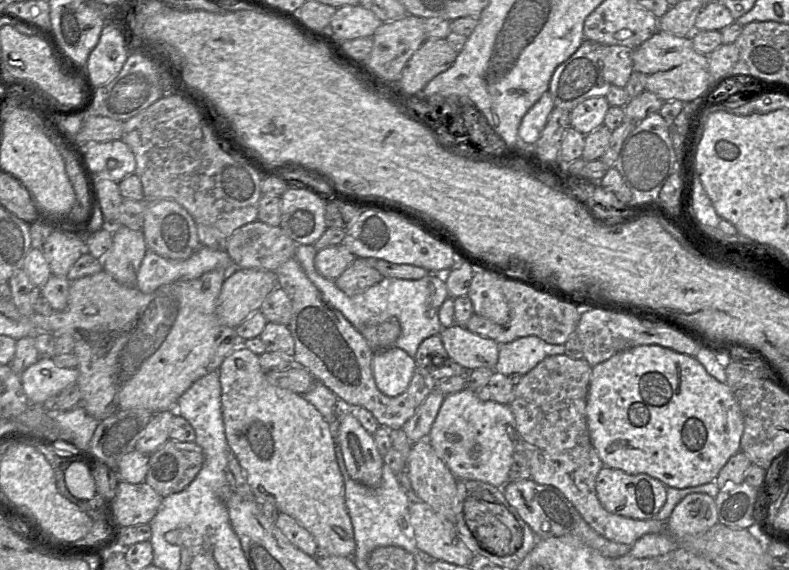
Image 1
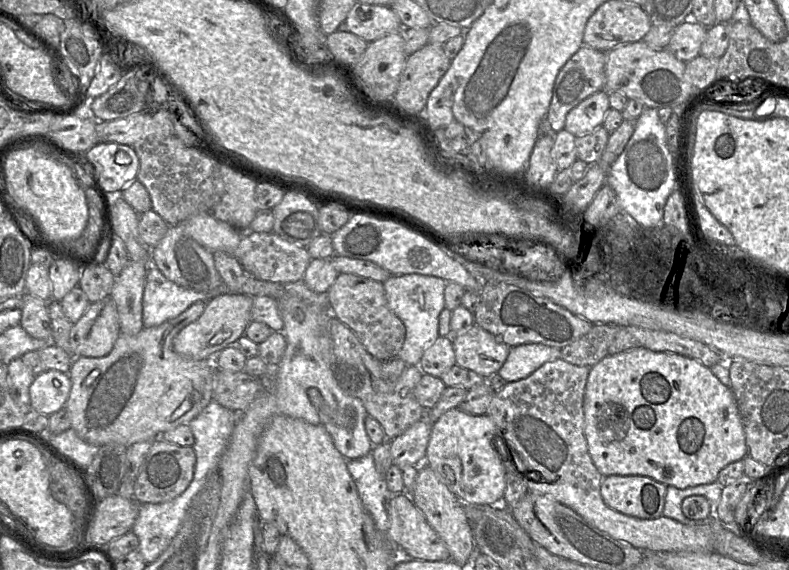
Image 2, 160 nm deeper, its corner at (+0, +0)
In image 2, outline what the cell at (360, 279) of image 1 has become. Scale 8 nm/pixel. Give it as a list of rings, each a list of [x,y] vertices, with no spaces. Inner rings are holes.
[[[340,273],[328,290],[328,300],[333,315],[356,334],[373,357],[387,361],[398,356],[405,341],[406,328],[389,308],[383,283],[355,274]]]

